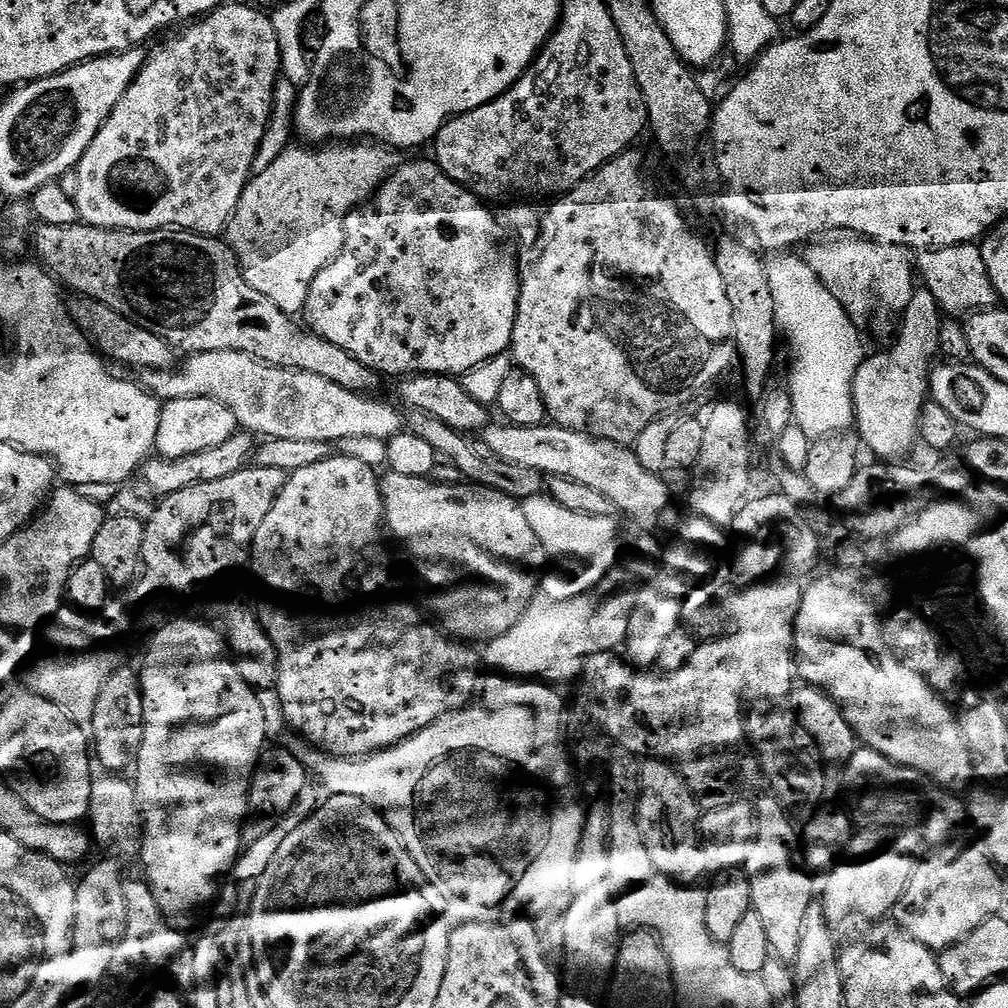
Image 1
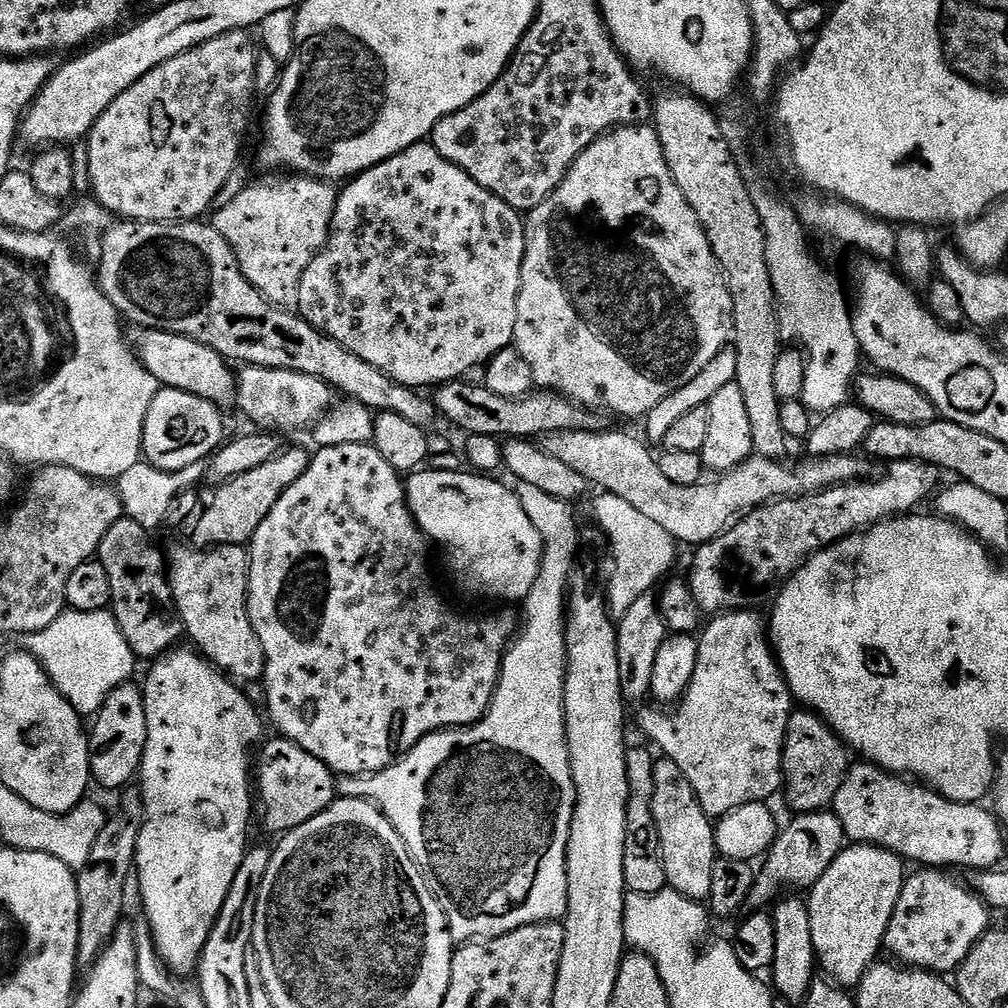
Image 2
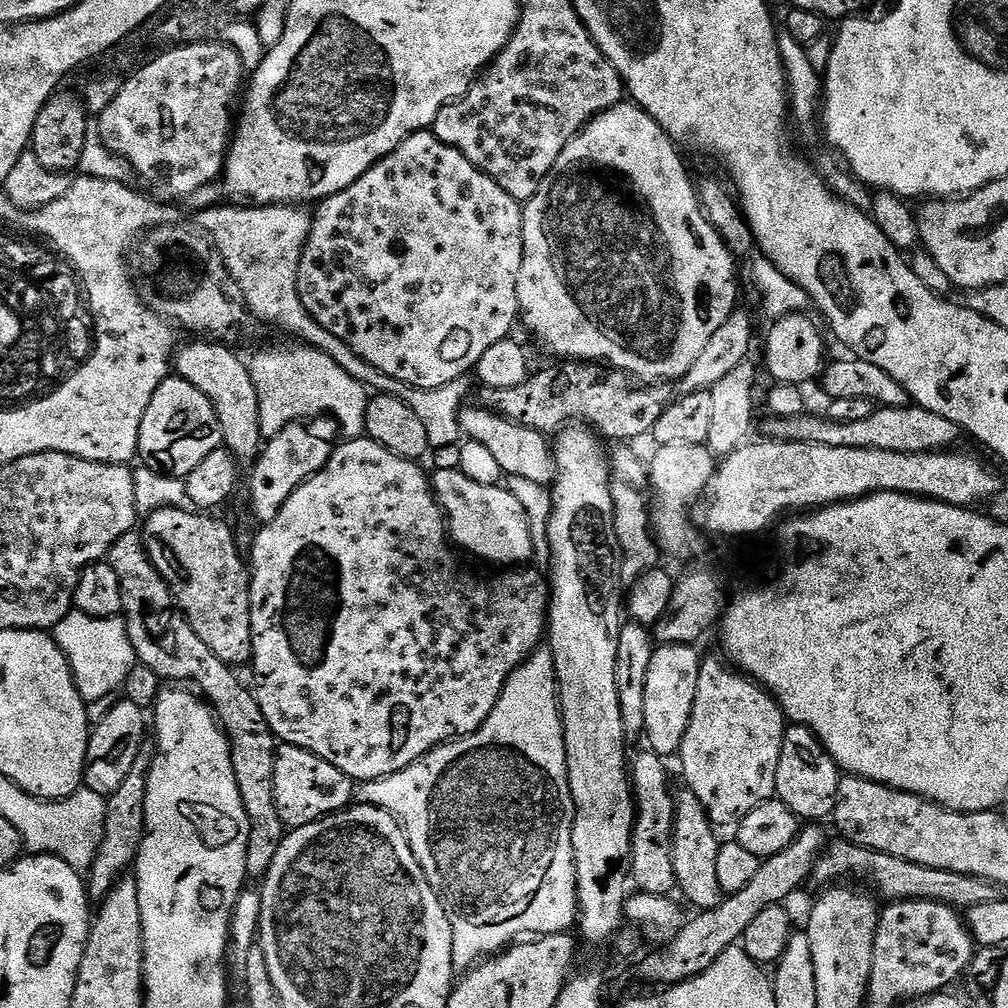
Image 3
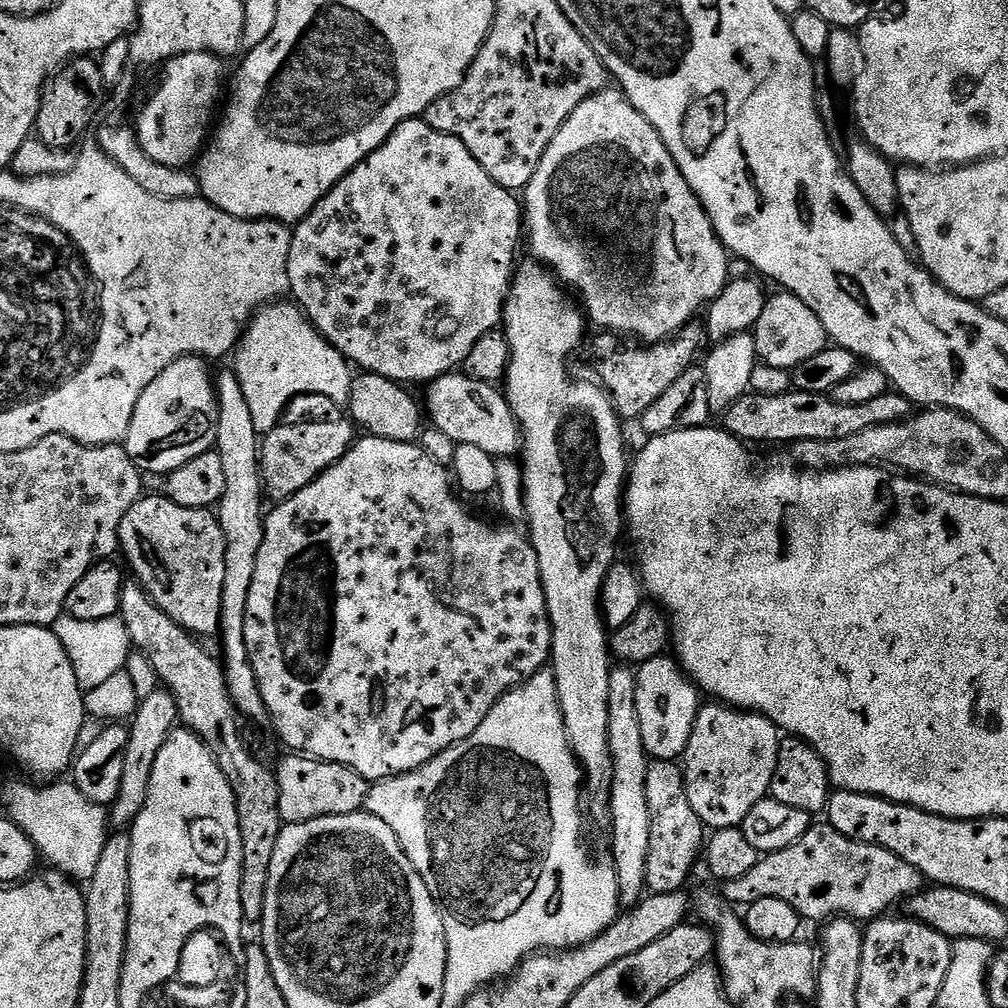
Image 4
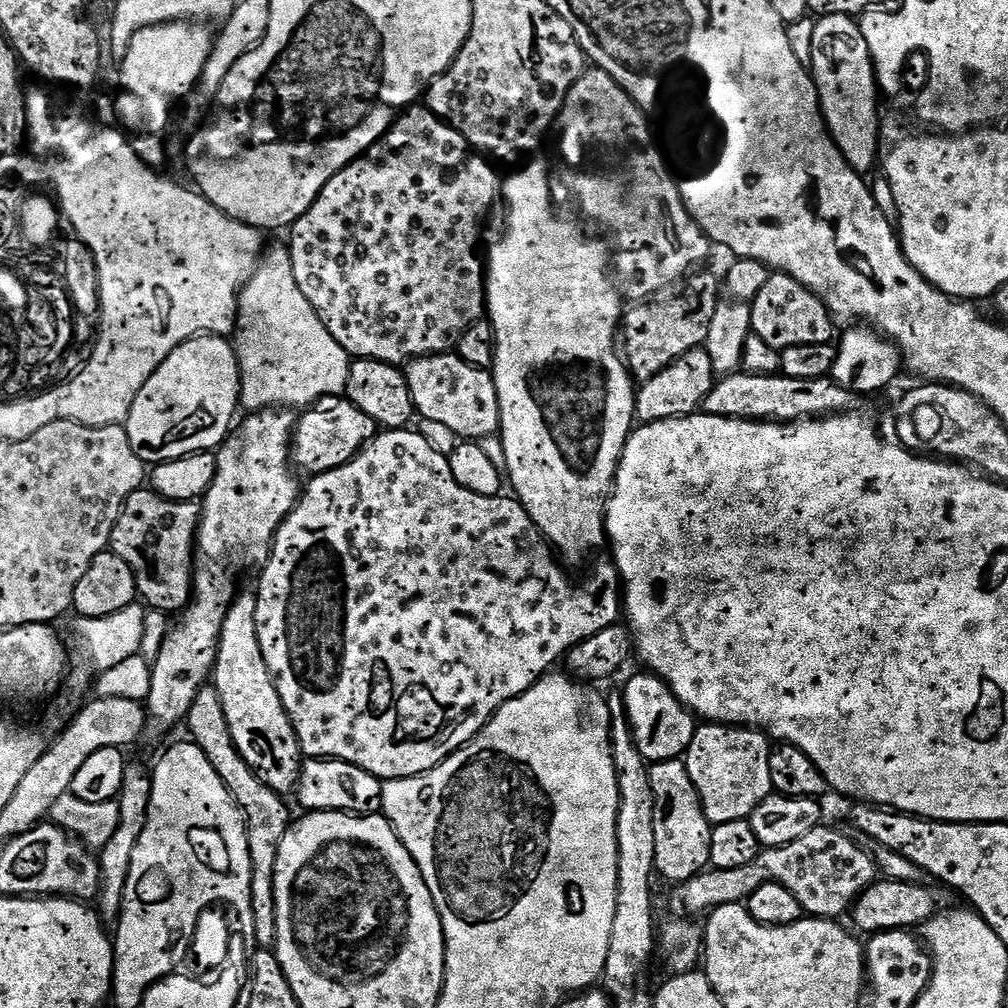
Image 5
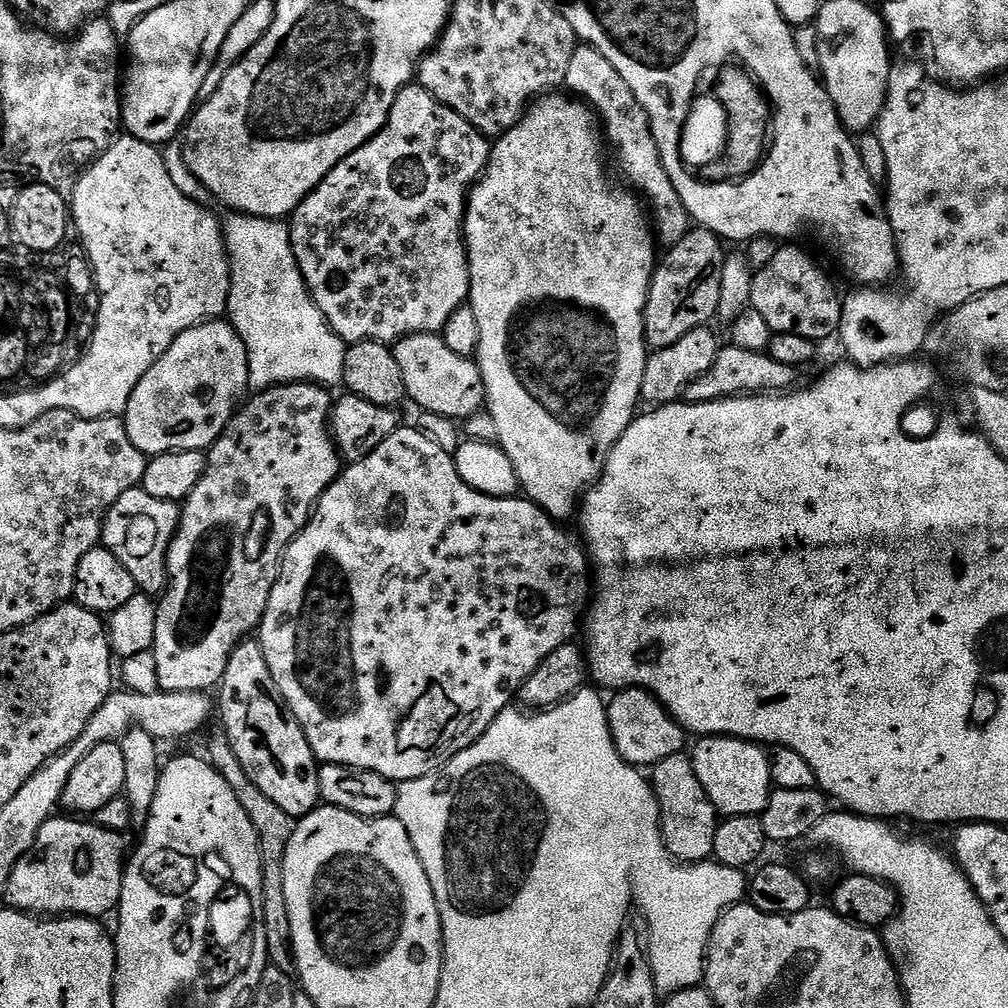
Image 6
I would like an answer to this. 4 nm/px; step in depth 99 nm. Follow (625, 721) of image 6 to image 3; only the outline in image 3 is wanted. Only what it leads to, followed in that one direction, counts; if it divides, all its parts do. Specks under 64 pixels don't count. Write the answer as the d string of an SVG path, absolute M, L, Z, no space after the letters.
M662 644L650 658L650 670L646 670L646 722L643 735L648 736L647 747L661 758L675 757L682 746L682 738L686 738L686 726L690 726L694 698L698 694L698 674L702 663L700 650L690 644Z

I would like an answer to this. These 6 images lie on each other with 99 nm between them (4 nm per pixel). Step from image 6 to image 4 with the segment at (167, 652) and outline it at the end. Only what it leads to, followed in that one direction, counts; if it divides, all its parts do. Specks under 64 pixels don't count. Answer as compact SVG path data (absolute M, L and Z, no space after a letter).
M159 690L153 696L146 695L139 701L139 708L130 720L130 735L124 751L124 769L122 770L122 786L118 790L114 803L110 808L110 820L113 825L131 825L138 814L146 806L146 798L150 790L150 774L154 770L154 762L158 758L158 750L166 746L172 733L177 731L180 708L171 691Z

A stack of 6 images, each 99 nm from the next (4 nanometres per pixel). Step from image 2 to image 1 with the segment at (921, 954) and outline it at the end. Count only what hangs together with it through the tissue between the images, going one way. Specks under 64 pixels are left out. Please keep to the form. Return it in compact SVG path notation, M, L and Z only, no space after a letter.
M980 846L977 848L952 847L937 847L925 860L921 859L917 863L914 878L910 878L910 886L906 886L902 898L896 903L894 913L895 923L899 924L906 934L910 934L910 938L922 942L937 954L943 952L945 948L953 948L955 944L974 934L974 930L978 930L982 922L1005 911L1003 909L1005 877L992 863L992 858L987 851Z

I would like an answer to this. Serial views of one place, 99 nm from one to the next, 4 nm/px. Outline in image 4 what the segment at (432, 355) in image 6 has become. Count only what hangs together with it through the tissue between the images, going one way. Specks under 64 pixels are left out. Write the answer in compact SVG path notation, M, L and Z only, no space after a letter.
M453 370L447 376L439 376L437 380L431 381L426 391L426 412L432 415L431 423L442 430L442 434L447 434L457 446L478 446L478 450L486 450L486 454L494 458L515 457L521 451L520 424L508 405L507 395L497 385L474 380L463 371Z

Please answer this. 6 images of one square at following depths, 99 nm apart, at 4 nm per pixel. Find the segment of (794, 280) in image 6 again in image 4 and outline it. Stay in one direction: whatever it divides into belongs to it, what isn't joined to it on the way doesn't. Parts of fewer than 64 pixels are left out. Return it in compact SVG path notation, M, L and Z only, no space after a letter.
M783 290L777 293L777 296L772 294L767 297L762 316L754 327L756 355L765 365L791 370L829 347L830 341L818 314L814 314L802 298Z

